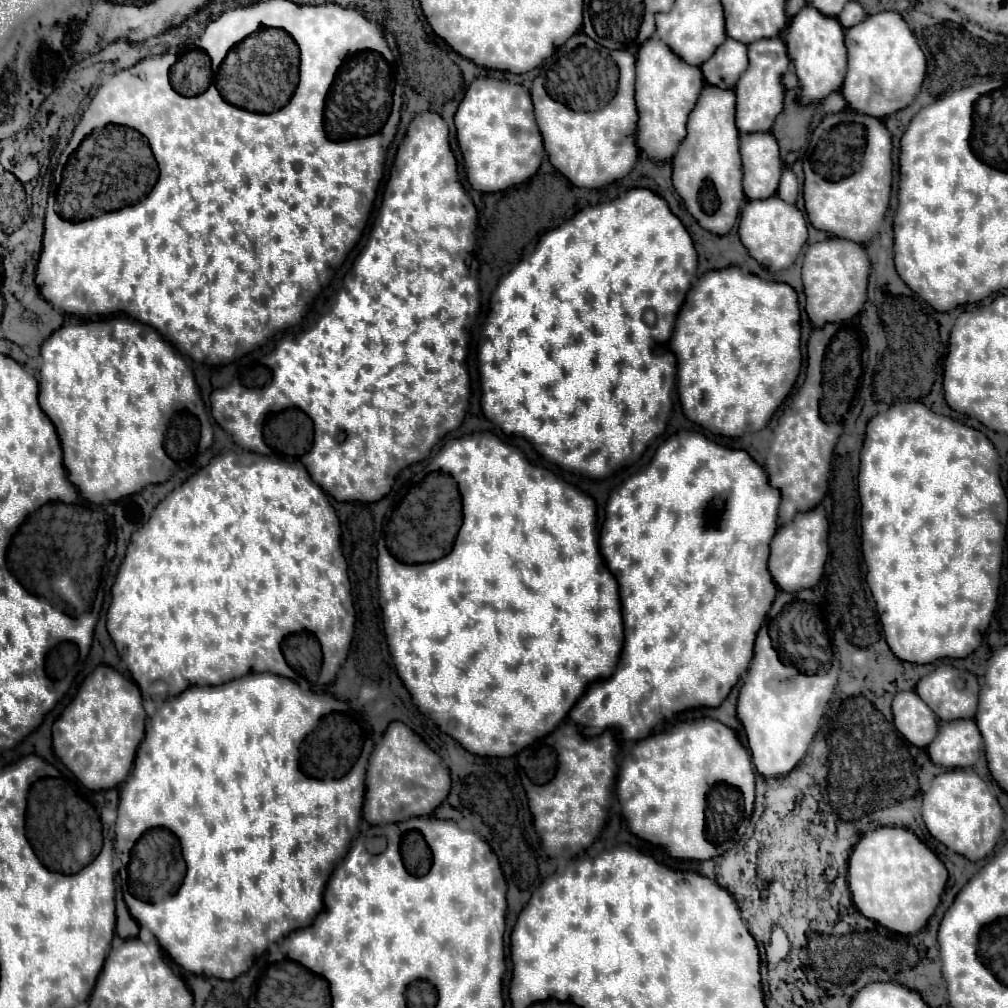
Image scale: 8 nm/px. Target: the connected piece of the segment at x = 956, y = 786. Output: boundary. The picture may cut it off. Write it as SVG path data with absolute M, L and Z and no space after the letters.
M951 769L951 771L937 775L933 779L931 789L925 793L925 797L923 797L923 821L929 829L929 833L935 839L939 839L943 845L947 845L951 851L955 851L971 861L977 861L993 851L993 847L1001 835L1001 827L1003 827L1003 809L1001 809L999 801L995 799L995 795L991 793L989 783L983 781L973 769Z

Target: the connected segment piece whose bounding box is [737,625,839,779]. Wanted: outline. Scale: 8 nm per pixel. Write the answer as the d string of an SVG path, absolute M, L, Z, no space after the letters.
M769 625L759 631L755 641L755 655L739 693L737 713L747 733L753 763L765 779L789 773L803 759L811 739L819 729L823 709L837 685L837 665L839 663L835 661L833 667L823 675L807 675L793 663L781 659L775 643L769 637Z

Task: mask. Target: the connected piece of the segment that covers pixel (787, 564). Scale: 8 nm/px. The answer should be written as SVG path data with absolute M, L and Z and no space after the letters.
M811 509L805 513L797 513L793 521L779 527L771 541L771 555L769 555L769 571L775 579L777 587L783 591L799 591L805 587L817 585L823 575L823 567L829 555L827 545L827 515L825 509Z

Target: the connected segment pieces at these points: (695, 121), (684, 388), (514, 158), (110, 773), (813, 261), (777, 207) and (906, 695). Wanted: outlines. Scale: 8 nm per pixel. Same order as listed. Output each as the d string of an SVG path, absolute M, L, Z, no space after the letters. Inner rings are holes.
M705 83L687 121L687 135L681 141L673 159L673 185L685 201L687 211L707 231L725 235L737 221L745 199L741 187L741 157L739 131L735 125L735 91L719 89ZM711 183L711 187L707 187Z
M731 265L725 269L713 269L709 273L705 273L699 283L689 291L685 305L679 311L677 317L677 325L675 325L675 333L671 339L671 351L677 357L677 379L679 379L679 399L683 405L685 415L707 427L713 433L721 433L727 437L741 437L745 431L757 431L763 429L767 425L767 421L771 419L771 415L775 413L775 409L783 403L783 399L789 395L789 391L793 389L797 377L799 377L799 369L801 369L801 311L799 311L799 299L797 299L797 291L787 285L787 283L779 283L779 281L765 281L753 273L743 273L739 267Z
M493 77L475 79L469 85L457 109L455 129L457 129L457 141L459 141L465 167L467 167L467 179L479 191L505 191L511 185L519 185L527 181L531 175L535 175L545 155L543 139L541 139L541 133L537 129L535 115L533 115L533 103L531 103L529 89L519 83L511 83L507 79L493 79Z
M99 665L82 683L71 705L55 721L53 749L87 789L113 789L125 781L133 767L135 751L145 737L145 721L147 713L137 683L113 667Z
M829 237L825 241L809 245L803 261L803 287L807 295L805 309L811 323L815 327L821 327L823 323L837 323L855 317L867 297L869 271L871 261L867 257L867 251L855 241Z
M771 195L767 199L753 199L741 211L739 221L739 237L749 253L767 269L781 271L793 265L799 251L807 241L807 221L797 205L783 201L779 195Z
M901 691L895 695L893 719L899 733L915 747L927 747L937 735L937 719L915 691Z

